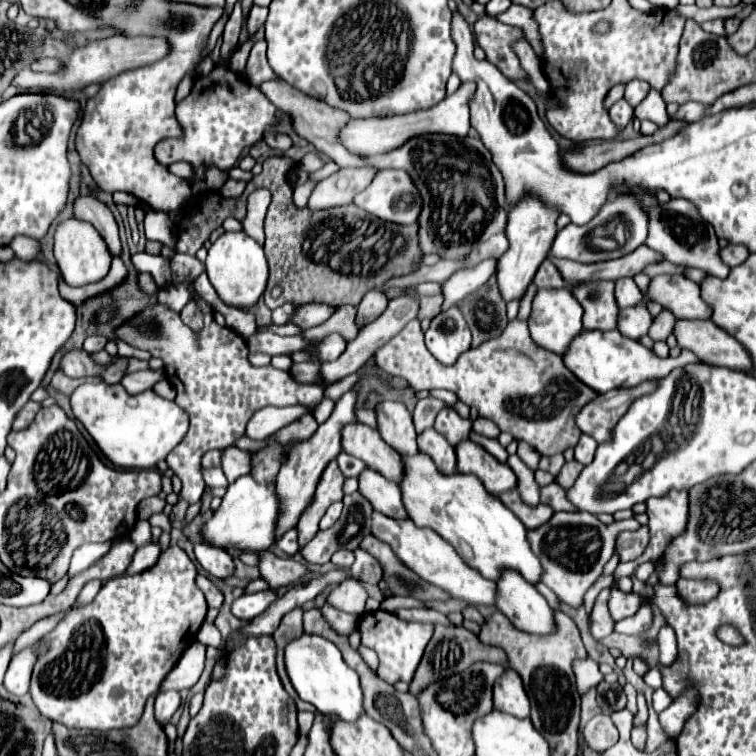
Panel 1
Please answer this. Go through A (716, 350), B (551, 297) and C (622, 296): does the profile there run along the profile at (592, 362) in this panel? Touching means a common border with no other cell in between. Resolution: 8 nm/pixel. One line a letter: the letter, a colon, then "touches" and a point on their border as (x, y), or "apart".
A: touches (692, 353)
B: touches (571, 341)
C: apart

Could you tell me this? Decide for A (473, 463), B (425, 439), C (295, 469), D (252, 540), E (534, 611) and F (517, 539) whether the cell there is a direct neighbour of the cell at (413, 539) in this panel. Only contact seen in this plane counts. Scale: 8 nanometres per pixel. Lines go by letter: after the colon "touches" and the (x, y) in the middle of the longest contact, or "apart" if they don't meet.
A: apart
B: apart
C: apart
D: apart
E: touches (495, 592)
F: touches (453, 548)

